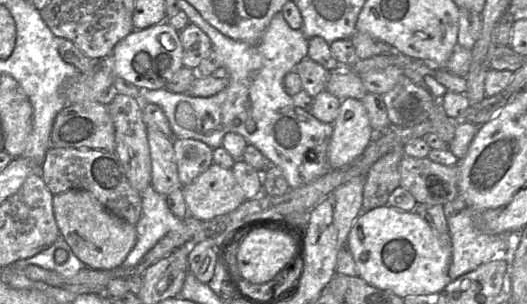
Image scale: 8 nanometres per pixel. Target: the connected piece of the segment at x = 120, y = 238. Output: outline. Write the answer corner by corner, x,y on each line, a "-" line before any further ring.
72,189
54,195
53,212
60,234
89,269
112,270
121,267
137,242
136,226
109,212
89,191

